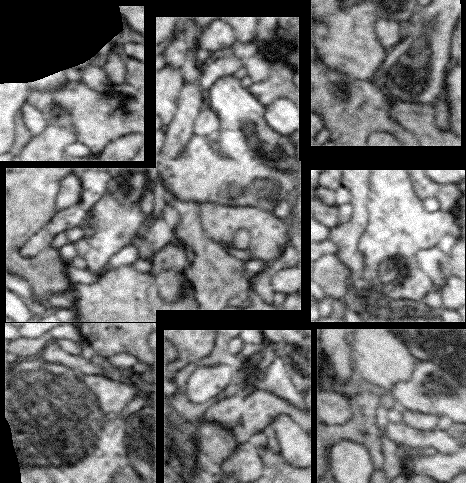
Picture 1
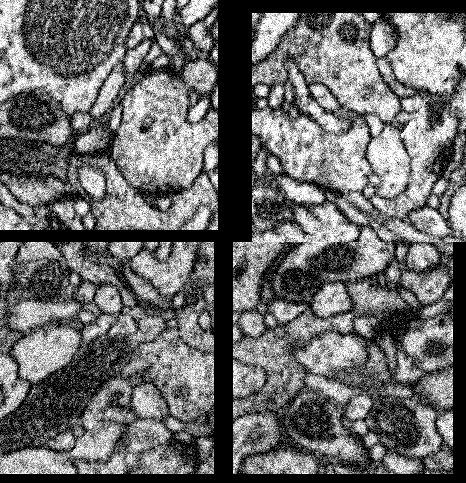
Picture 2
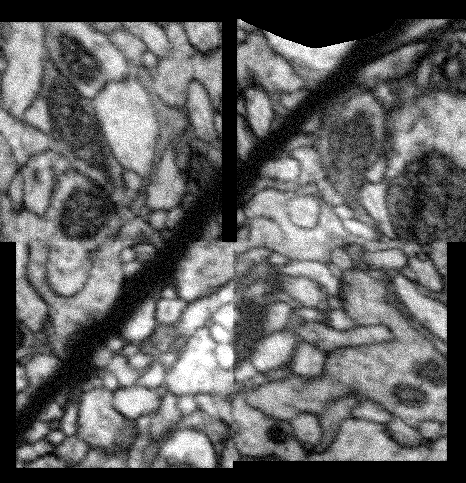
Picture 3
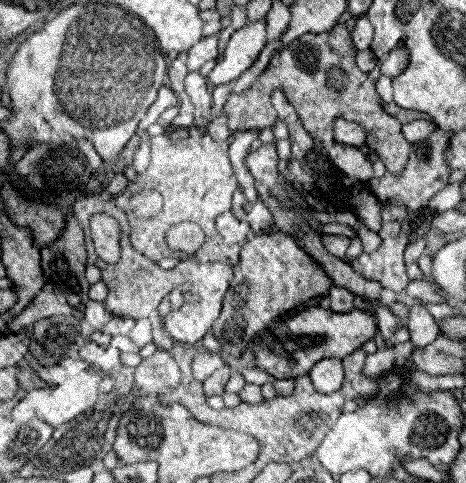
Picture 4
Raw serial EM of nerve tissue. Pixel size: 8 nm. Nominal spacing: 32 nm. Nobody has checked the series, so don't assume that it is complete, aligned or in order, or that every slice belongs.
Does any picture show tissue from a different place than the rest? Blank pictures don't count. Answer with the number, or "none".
none

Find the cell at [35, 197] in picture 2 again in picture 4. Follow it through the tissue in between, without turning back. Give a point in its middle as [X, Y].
[47, 223]

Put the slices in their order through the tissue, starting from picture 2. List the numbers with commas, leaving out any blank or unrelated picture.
2, 1, 4, 3

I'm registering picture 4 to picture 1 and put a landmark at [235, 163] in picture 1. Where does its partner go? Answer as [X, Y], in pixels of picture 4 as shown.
[267, 309]

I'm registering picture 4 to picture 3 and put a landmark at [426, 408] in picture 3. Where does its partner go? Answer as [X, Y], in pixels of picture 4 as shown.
[345, 65]

